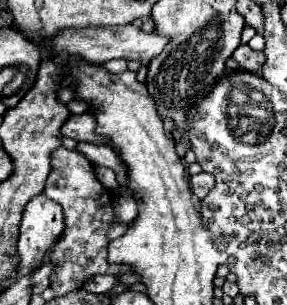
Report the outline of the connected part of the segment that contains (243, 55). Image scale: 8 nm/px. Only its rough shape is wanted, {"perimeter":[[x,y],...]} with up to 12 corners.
{"perimeter":[[237,46],[233,58],[243,70],[257,72],[265,54]]}

